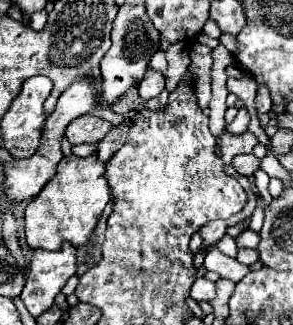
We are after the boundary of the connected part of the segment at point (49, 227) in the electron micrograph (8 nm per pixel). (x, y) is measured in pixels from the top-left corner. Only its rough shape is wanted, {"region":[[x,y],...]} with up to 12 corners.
{"region":[[97,152],[63,158],[25,210],[29,248],[87,244],[109,200]]}

